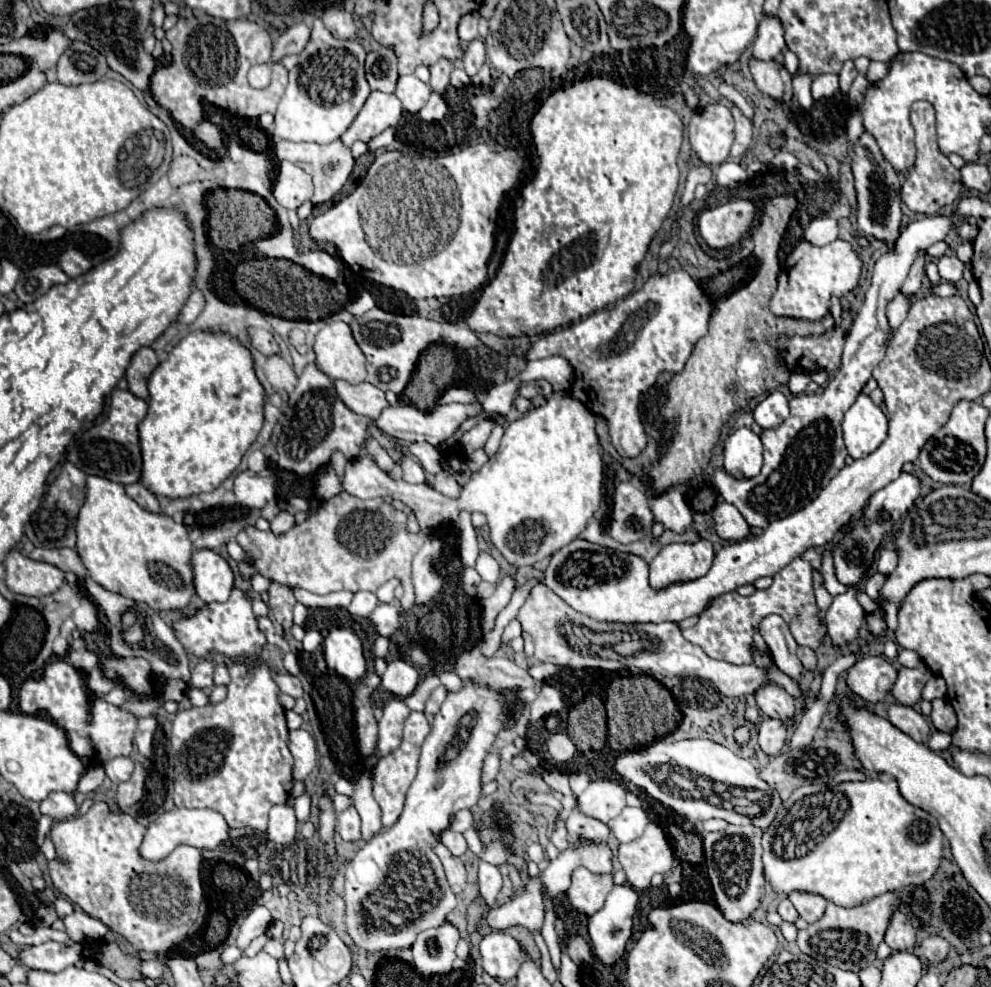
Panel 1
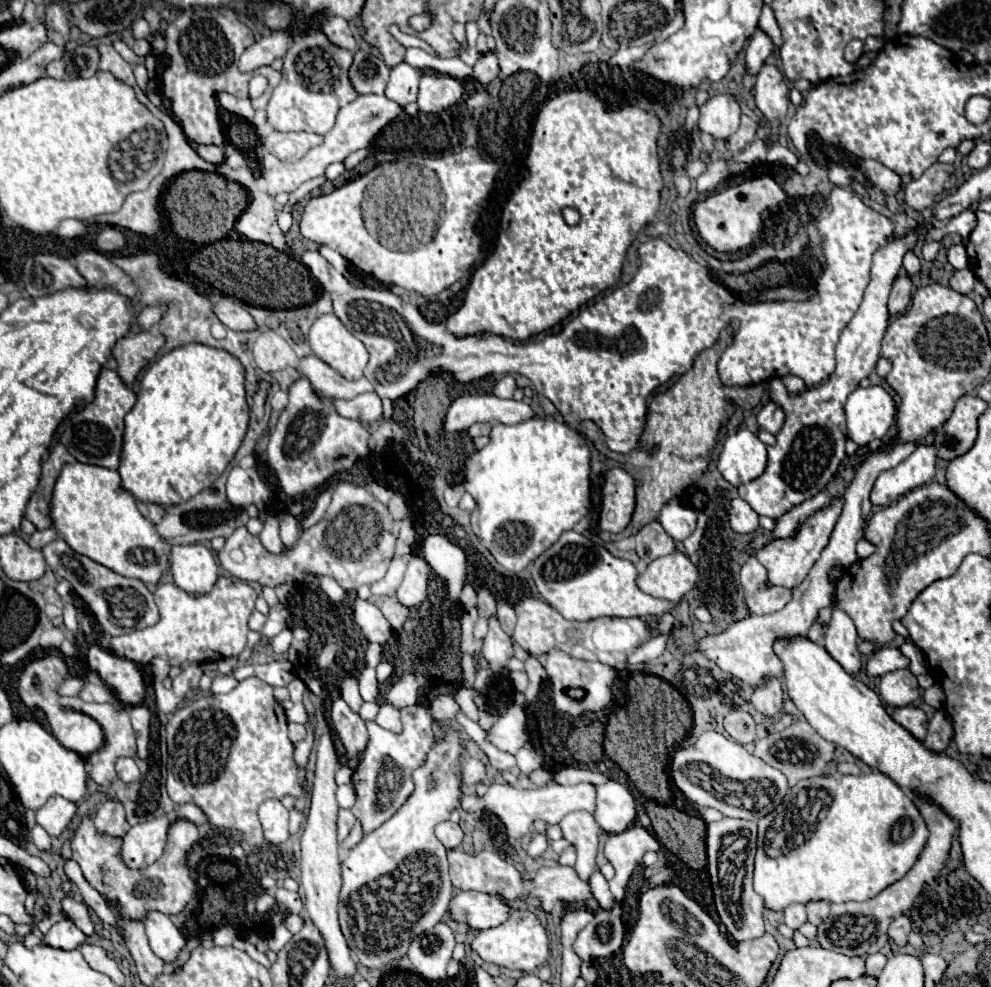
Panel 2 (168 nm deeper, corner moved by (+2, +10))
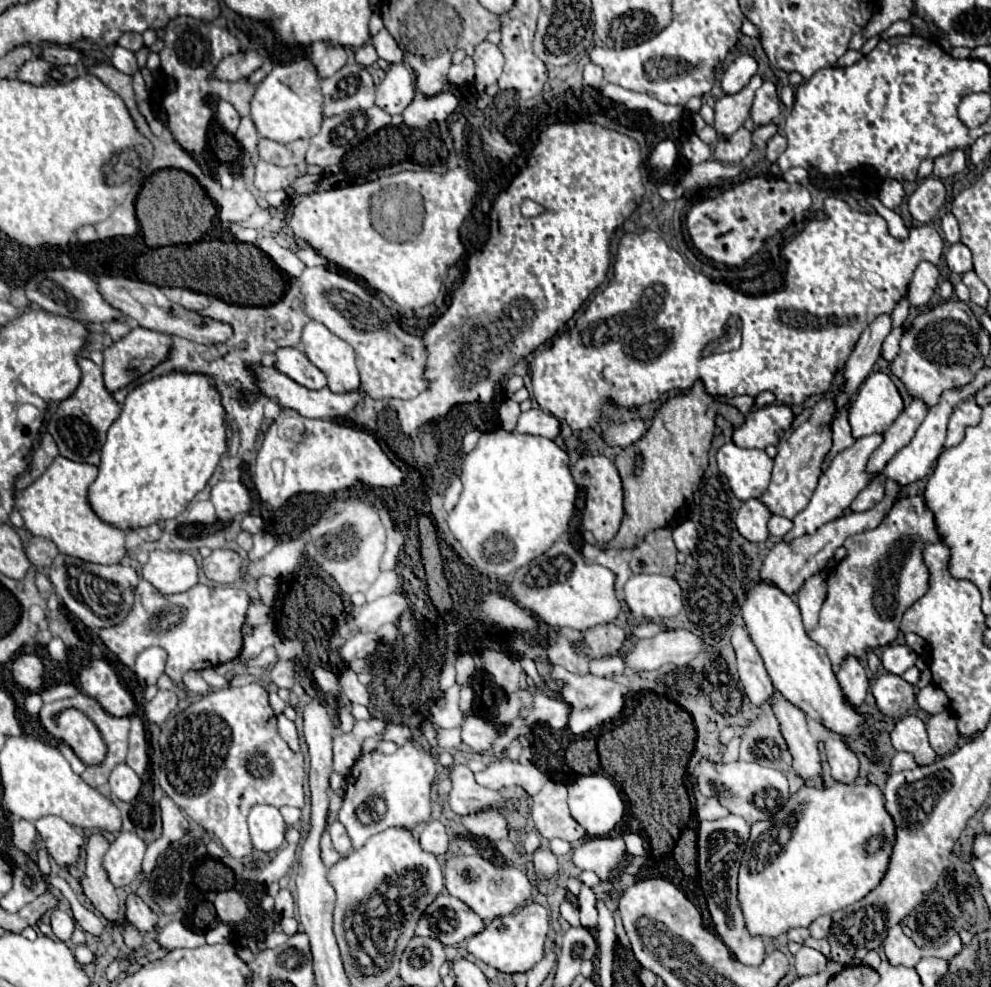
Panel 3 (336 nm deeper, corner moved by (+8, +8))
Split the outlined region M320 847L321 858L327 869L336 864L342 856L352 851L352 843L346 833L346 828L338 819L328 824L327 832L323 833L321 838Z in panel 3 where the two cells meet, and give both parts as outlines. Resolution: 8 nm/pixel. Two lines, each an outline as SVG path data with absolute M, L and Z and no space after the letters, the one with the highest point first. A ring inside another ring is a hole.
M338 819L328 824L327 833L330 835L333 847L338 850L338 853L344 856L352 851L352 843L346 833L346 828L342 826Z
M323 833L323 837L320 841L321 847L321 858L327 869L330 869L331 866L336 864L337 861L343 856L338 853L337 849L334 849L332 840L330 839L330 835L328 833Z

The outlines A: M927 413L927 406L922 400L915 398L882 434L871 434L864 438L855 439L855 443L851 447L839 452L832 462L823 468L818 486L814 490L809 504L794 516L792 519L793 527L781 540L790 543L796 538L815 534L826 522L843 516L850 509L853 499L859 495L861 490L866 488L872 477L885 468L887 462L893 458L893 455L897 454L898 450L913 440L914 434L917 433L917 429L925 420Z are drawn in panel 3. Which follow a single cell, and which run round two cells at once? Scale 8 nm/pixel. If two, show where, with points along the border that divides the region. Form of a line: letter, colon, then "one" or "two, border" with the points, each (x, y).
A: two, border (882, 434), (880, 443), (870, 454), (865, 465), (865, 469), (872, 476)

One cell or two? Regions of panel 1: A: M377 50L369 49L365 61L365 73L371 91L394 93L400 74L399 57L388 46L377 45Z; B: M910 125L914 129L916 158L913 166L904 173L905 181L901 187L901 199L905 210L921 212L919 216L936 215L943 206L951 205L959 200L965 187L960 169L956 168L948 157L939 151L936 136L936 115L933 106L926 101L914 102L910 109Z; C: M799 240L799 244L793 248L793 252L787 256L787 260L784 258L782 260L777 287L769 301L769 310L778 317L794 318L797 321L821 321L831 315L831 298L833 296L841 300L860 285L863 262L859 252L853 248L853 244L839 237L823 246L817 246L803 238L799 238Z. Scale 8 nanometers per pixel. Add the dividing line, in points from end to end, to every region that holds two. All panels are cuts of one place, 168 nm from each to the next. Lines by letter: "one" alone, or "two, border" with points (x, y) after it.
A: one
B: one
C: one

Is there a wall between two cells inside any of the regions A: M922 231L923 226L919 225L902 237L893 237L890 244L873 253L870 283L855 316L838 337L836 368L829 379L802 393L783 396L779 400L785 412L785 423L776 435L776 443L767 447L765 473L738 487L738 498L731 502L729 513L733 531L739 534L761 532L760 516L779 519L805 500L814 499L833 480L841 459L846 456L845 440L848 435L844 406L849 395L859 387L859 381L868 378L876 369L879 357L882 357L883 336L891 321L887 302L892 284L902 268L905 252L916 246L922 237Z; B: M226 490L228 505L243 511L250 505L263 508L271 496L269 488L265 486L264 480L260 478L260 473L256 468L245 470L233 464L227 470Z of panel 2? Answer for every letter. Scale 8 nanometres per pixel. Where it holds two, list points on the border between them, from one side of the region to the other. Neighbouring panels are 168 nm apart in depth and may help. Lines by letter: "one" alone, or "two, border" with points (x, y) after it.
A: two, border (738, 497), (749, 506), (759, 517)
B: one

